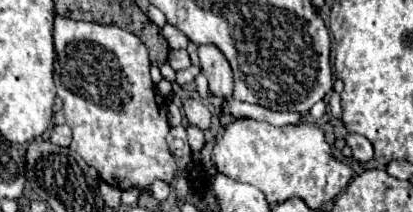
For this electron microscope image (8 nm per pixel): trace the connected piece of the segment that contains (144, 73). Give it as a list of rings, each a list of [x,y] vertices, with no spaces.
[[[55,16],[53,38],[57,52],[55,58],[57,96],[63,100],[63,114],[73,130],[73,142],[69,148],[77,152],[91,168],[95,168],[107,184],[119,190],[139,188],[141,192],[151,194],[151,184],[155,180],[171,184],[175,180],[177,166],[165,142],[165,136],[169,132],[167,104],[151,82],[149,76],[151,64],[145,44],[135,34],[119,26],[77,22],[63,16]]]

